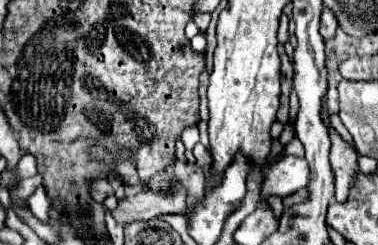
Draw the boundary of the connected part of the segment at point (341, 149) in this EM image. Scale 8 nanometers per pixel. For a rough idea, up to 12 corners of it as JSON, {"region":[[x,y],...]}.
{"region":[[330,132],[336,200],[348,196],[358,156],[352,144]]}

